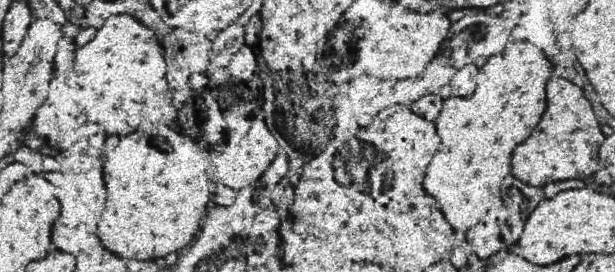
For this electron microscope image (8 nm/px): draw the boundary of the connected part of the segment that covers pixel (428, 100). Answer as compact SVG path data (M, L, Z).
M431 93L431 95L423 95L419 101L415 101L411 105L411 111L419 117L425 117L427 121L435 121L439 117L439 111L441 111L441 97L437 93Z

